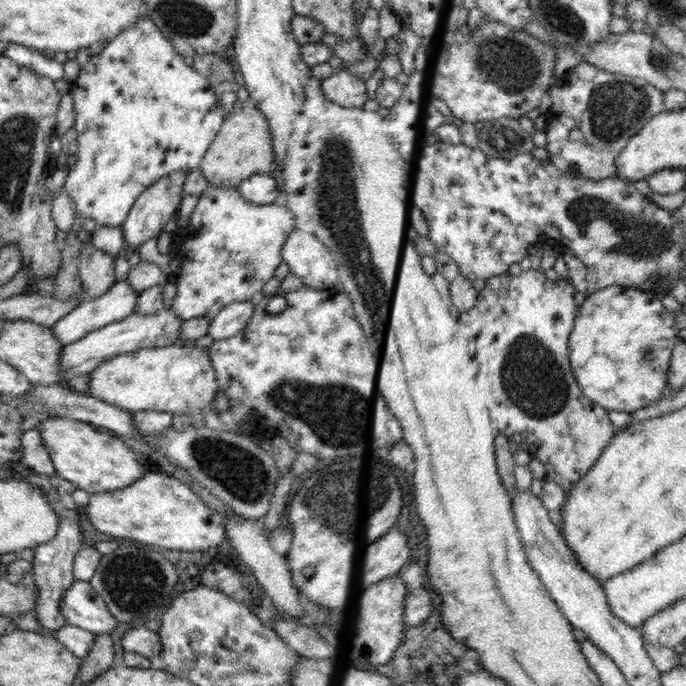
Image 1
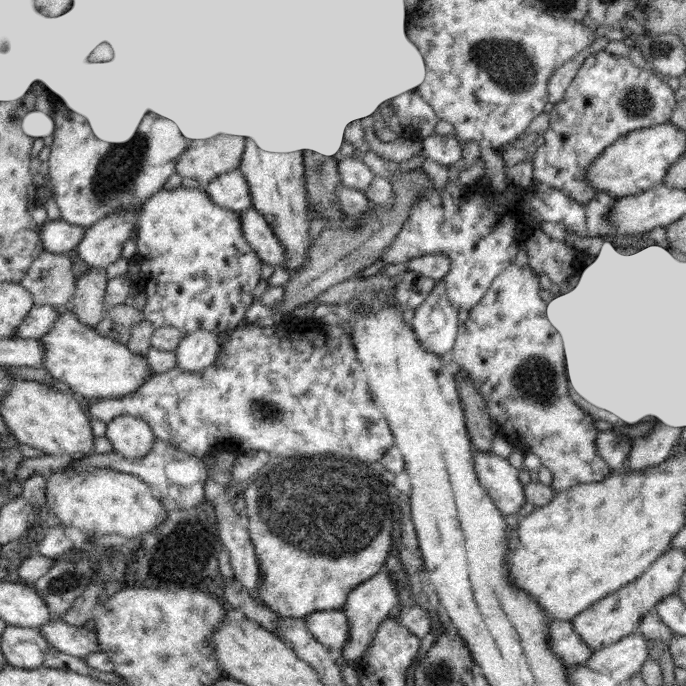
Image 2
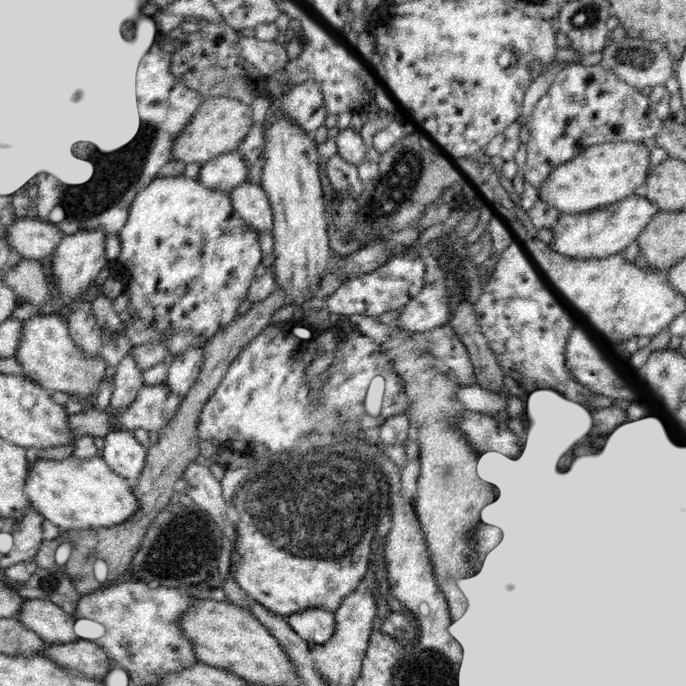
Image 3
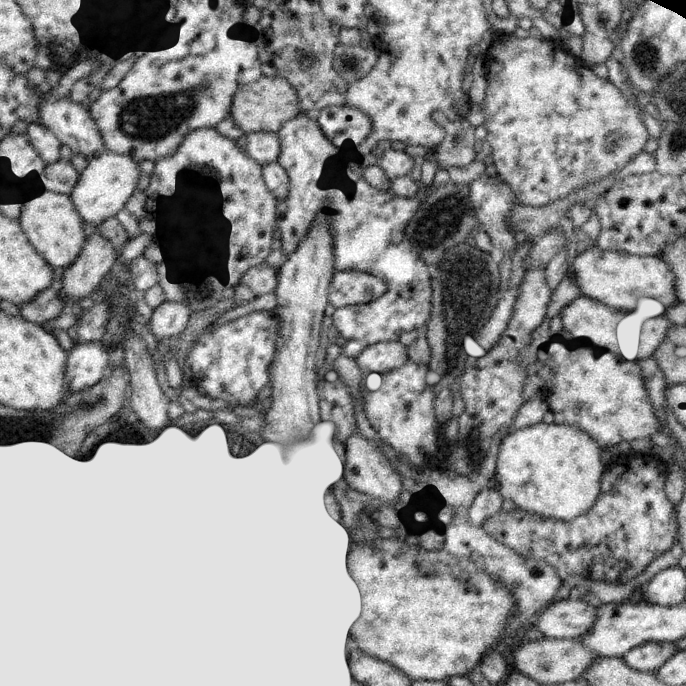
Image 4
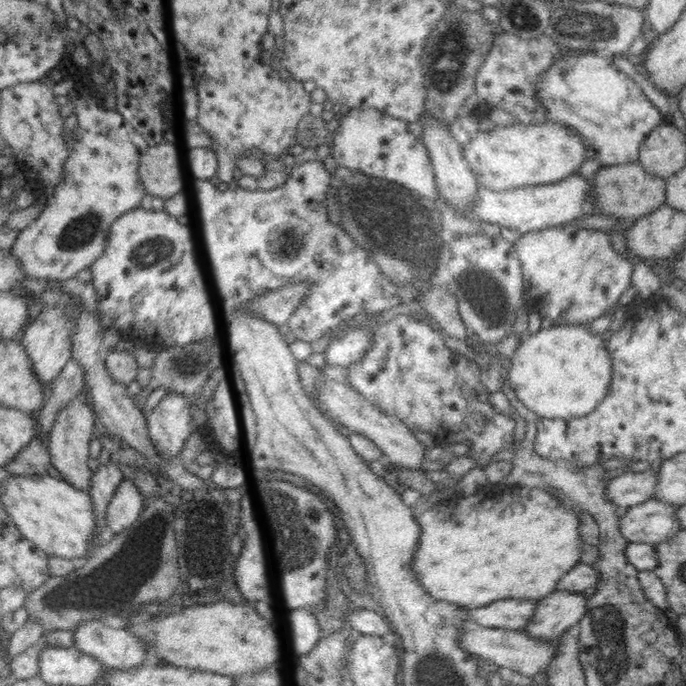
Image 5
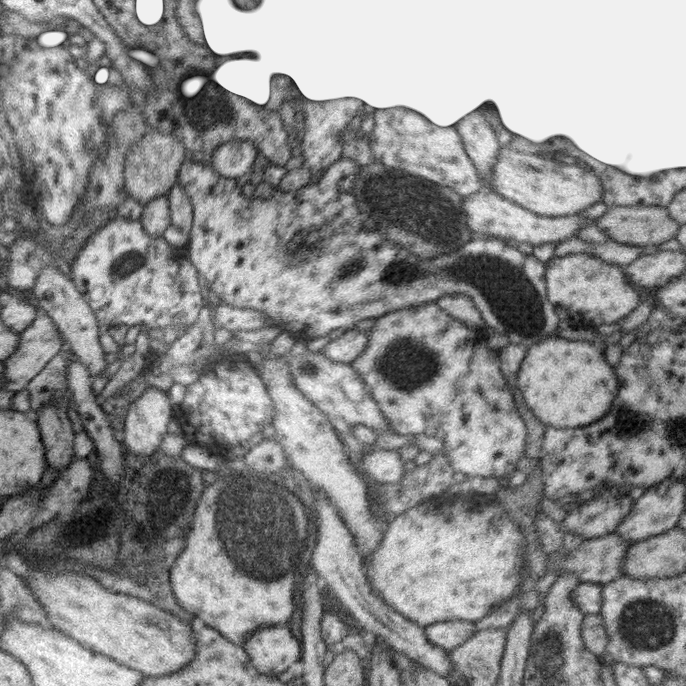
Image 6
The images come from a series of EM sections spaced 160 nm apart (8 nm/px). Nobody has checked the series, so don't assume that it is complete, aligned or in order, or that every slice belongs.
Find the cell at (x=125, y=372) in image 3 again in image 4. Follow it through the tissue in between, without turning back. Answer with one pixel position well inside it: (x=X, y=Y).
(x=92, y=327)

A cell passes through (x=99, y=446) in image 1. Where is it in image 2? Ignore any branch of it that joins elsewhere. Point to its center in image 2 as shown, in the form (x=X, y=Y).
(x=51, y=421)

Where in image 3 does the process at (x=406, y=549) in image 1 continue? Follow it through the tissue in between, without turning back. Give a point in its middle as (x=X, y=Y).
(x=331, y=670)

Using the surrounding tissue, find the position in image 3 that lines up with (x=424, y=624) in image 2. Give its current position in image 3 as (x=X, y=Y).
(x=423, y=630)

